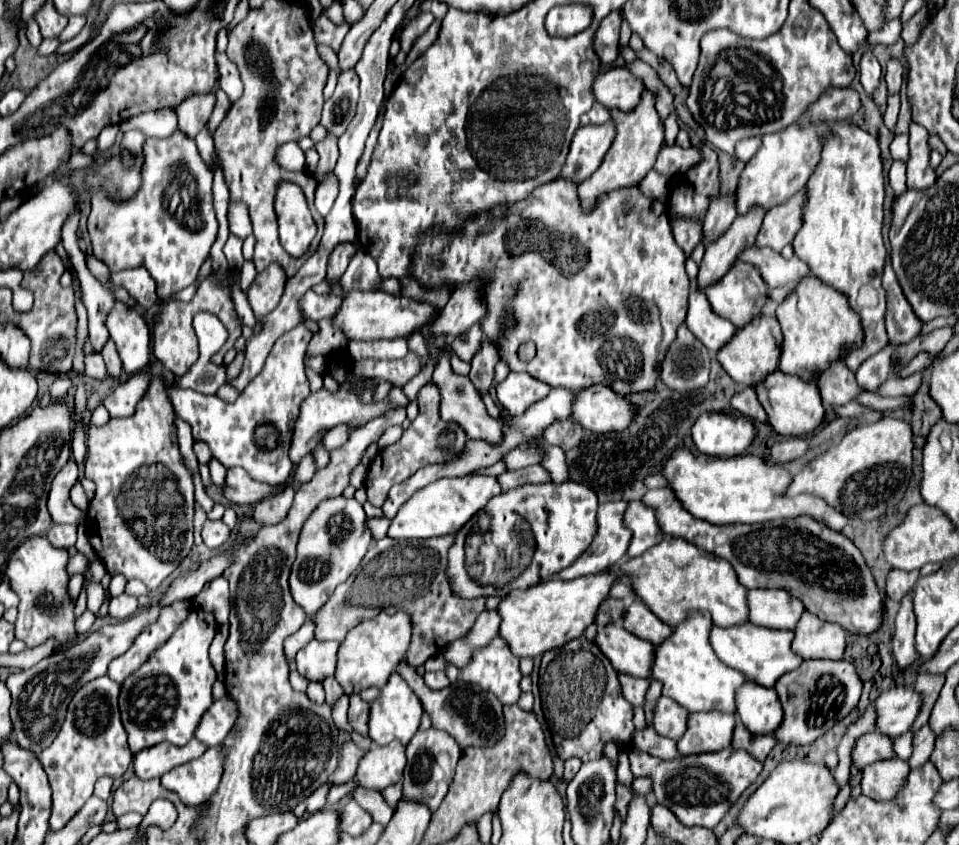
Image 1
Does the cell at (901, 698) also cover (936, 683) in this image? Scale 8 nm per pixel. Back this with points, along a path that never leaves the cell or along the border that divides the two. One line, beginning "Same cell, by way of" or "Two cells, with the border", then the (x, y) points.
Two cells, with the border (910, 730), (916, 715), (919, 713), (920, 705), (922, 705), (922, 698), (914, 689)

